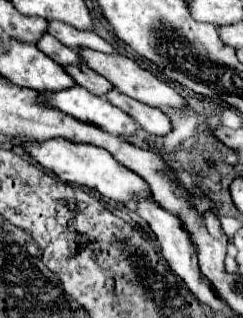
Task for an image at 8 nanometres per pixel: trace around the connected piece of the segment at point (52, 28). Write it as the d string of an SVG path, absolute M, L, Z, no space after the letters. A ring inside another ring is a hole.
M51 20L49 22L49 34L55 36L59 42L63 42L69 48L91 48L91 50L99 50L99 52L109 52L113 54L113 46L109 42L105 42L101 36L97 36L95 32L89 30L77 30L65 22L59 20Z

